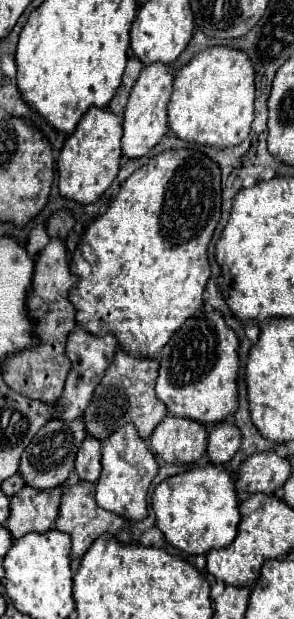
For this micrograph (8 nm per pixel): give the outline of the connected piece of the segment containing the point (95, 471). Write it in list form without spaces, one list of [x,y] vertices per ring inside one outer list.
[[[86,437],[78,455],[76,455],[76,475],[80,477],[80,481],[90,481],[96,483],[98,475],[100,475],[100,449],[102,443],[96,439]]]

